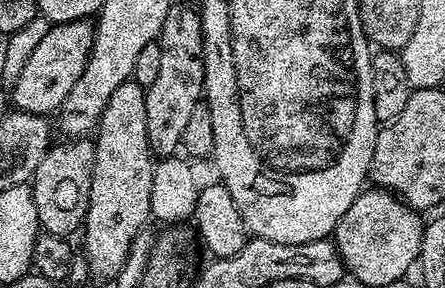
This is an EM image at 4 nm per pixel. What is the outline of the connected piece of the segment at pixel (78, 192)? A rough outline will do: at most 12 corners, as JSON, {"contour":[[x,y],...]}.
{"contour":[[94,144],[51,145],[32,189],[47,234],[81,231]]}

